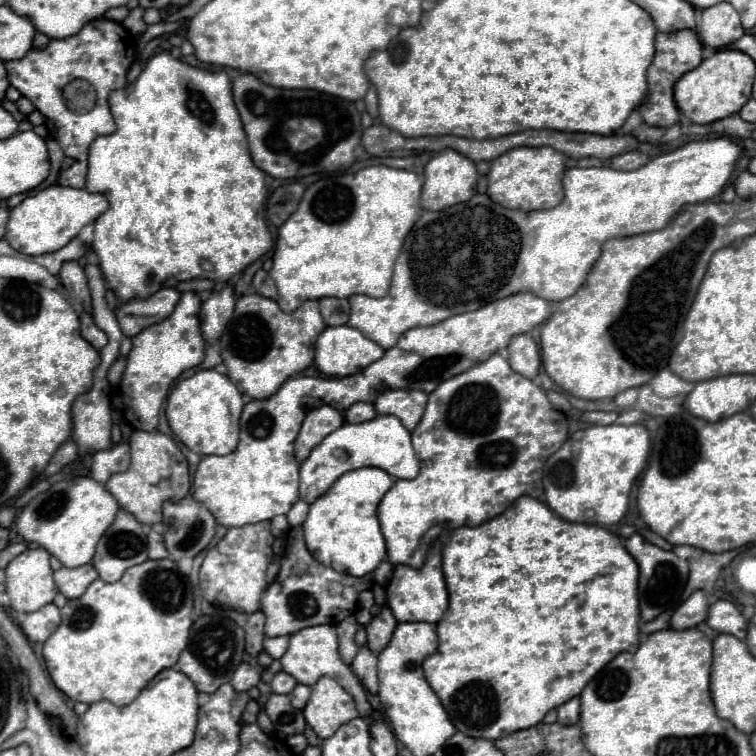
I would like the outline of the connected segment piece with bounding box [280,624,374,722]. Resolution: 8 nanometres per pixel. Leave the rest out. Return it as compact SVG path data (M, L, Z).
M326 624L326 626L312 626L312 628L302 628L300 632L290 636L290 646L286 650L286 654L280 658L282 662L282 670L288 672L290 676L294 676L300 684L308 684L312 686L320 676L332 676L334 680L340 682L342 688L346 688L348 694L352 694L352 698L356 700L356 708L360 712L362 718L366 718L368 722L372 722L372 714L374 708L366 698L366 690L360 684L360 680L354 676L354 672L350 670L350 666L346 666L340 656L338 656L338 636L334 626Z

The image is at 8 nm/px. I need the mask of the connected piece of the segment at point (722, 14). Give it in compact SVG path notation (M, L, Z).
M720 2L716 6L710 6L710 8L702 10L700 24L698 24L698 34L708 48L718 50L718 48L734 44L746 32L742 28L740 16L732 8L732 4Z

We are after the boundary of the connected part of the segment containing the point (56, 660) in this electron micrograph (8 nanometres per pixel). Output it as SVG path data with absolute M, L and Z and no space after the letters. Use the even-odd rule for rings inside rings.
M168 558L146 560L144 564L132 566L114 584L94 580L78 600L72 600L62 608L60 626L44 642L44 660L50 678L54 680L58 690L78 702L94 704L108 700L116 706L130 704L158 672L172 668L178 662L180 652L188 646L192 606L194 598L190 582L180 572L178 564Z

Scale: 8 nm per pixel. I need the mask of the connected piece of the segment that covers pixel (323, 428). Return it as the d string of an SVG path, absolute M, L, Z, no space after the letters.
M332 406L310 410L296 438L296 460L304 460L304 456L308 456L308 452L312 452L312 448L316 448L316 444L320 444L320 440L332 432L332 428L340 428L340 424L344 424L342 414Z

